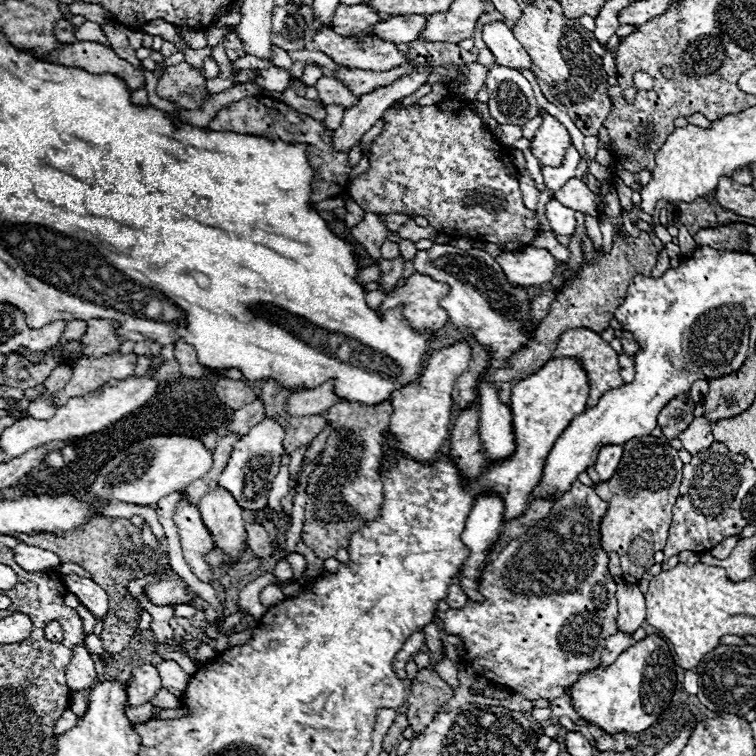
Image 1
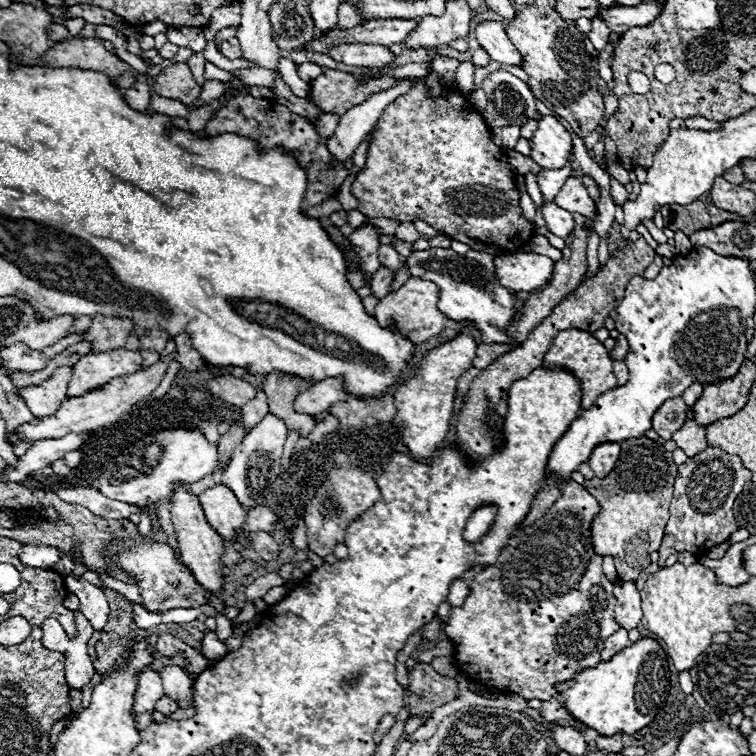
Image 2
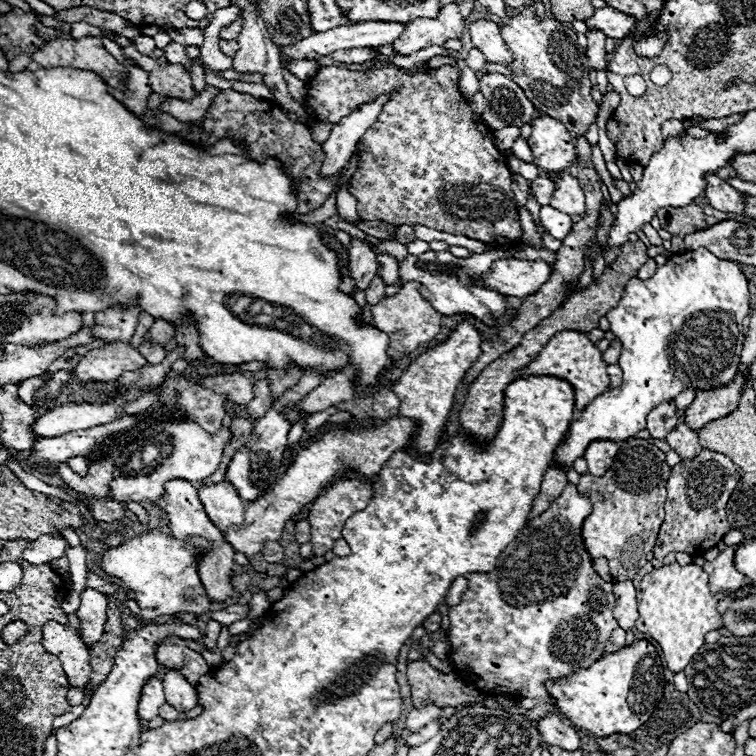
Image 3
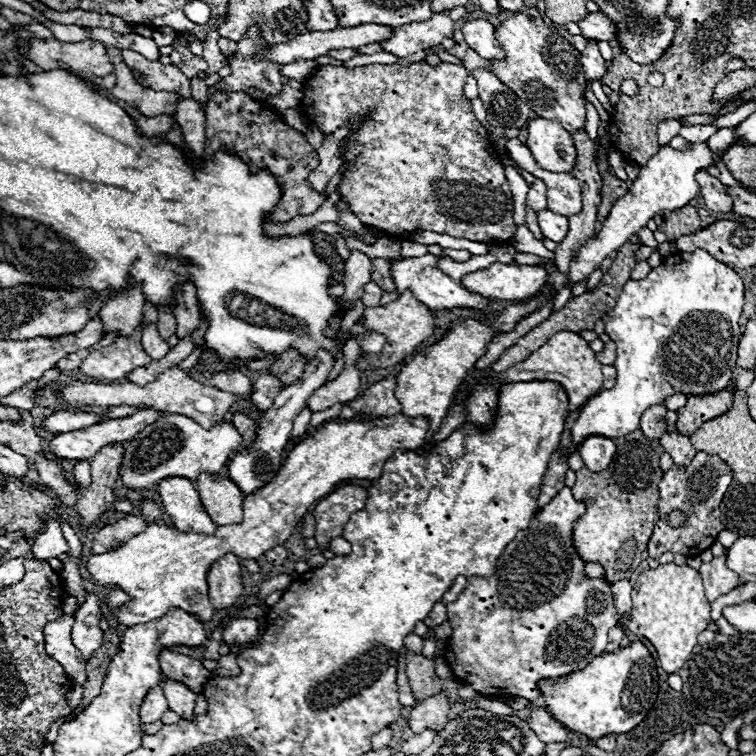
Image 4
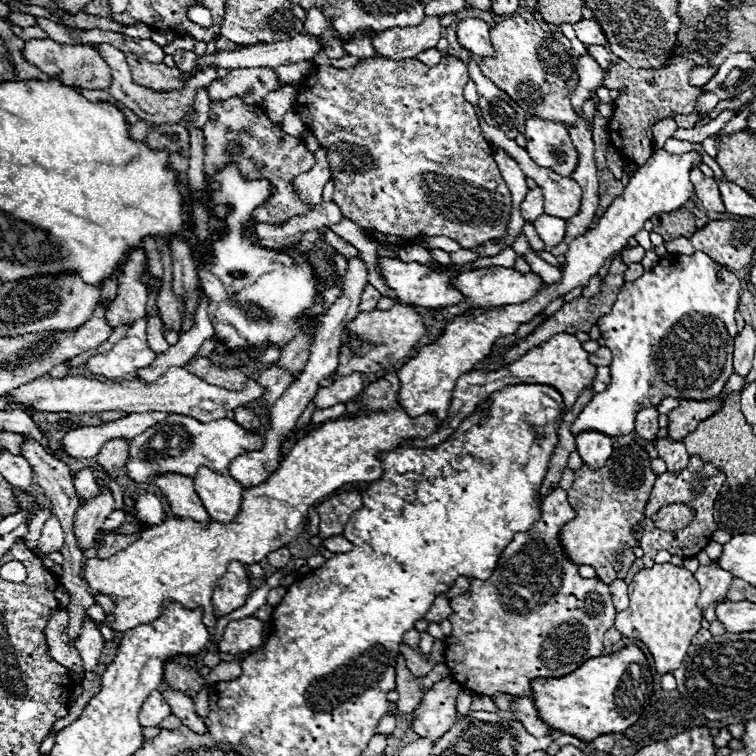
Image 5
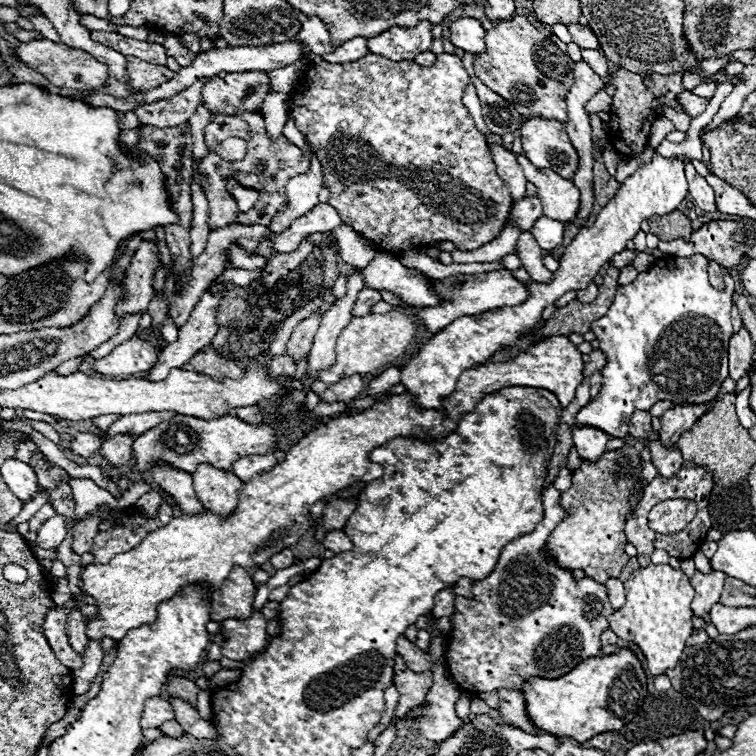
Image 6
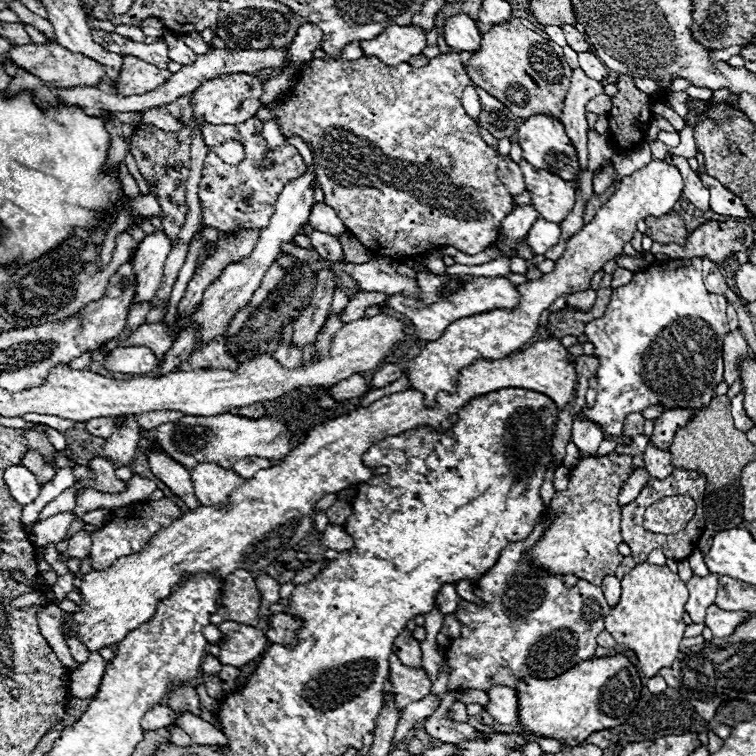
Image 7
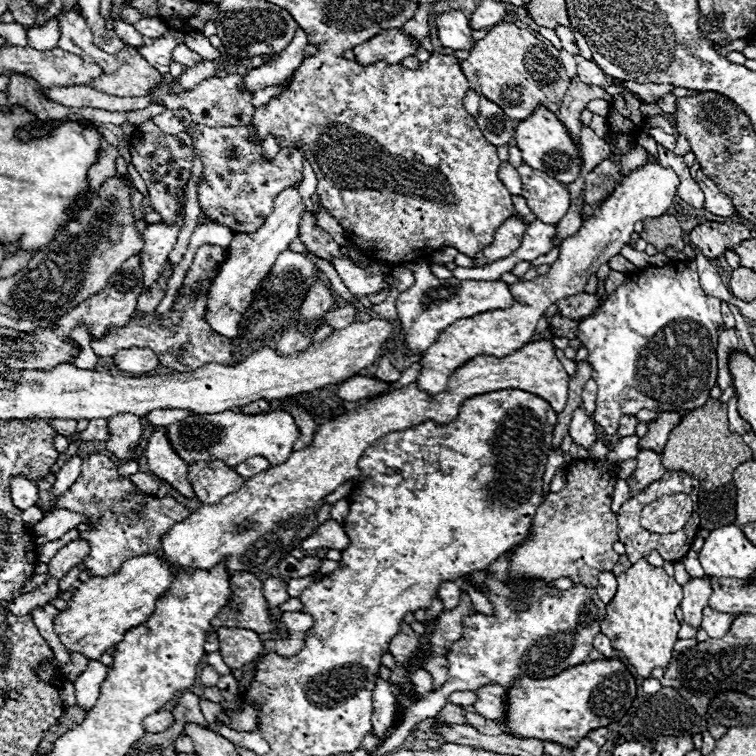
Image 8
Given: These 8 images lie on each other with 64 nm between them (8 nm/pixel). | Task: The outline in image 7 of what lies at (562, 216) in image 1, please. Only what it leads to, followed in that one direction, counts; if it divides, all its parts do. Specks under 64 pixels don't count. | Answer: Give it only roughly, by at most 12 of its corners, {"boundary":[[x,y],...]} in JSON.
{"boundary":[[538,218],[526,234],[534,256],[558,244],[560,226]]}

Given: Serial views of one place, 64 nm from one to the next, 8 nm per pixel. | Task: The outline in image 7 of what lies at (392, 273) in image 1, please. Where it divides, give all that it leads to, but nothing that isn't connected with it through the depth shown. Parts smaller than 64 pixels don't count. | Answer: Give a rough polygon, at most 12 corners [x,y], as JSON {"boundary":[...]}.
{"boundary":[[356,292],[342,312],[342,322],[360,320],[368,306],[386,302],[384,292]]}

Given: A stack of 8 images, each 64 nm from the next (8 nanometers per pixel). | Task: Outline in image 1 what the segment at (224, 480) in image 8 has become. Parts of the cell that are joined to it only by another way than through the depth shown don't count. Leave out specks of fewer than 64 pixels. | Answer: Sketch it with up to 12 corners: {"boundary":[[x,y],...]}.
{"boundary":[[220,486],[202,496],[202,522],[234,564],[246,544],[244,510]]}

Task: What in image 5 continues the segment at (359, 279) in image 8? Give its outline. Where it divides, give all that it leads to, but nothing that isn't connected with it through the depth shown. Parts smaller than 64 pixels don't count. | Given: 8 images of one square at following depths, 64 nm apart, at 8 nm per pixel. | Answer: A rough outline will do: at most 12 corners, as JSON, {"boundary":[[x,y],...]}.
{"boundary":[[378,258],[378,272],[402,304],[442,308],[462,294],[456,274]]}

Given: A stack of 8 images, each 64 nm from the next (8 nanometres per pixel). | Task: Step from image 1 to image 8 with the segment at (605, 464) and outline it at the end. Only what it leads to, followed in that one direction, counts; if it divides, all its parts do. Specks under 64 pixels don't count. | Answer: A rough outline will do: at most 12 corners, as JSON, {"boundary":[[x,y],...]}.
{"boundary":[[582,406],[574,410],[568,432],[588,450],[598,430]]}

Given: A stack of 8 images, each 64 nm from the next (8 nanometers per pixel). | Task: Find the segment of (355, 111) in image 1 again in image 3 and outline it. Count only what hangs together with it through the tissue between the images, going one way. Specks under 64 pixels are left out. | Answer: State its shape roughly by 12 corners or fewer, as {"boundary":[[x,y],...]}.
{"boundary":[[388,96],[364,104],[332,128],[318,172],[328,178],[348,166],[358,140]]}

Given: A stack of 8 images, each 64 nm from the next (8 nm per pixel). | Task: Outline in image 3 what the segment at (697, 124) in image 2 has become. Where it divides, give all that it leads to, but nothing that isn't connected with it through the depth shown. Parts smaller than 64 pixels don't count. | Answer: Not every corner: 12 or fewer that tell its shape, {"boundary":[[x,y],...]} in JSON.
{"boundary":[[744,114],[710,118],[702,122],[684,120],[686,128],[698,124],[710,132],[722,132],[742,120]]}

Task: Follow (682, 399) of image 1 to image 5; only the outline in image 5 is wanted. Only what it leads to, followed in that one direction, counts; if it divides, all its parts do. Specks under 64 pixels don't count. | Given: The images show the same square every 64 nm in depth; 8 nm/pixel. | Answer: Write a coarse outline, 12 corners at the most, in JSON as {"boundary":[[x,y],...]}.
{"boundary":[[646,408],[634,418],[634,432],[644,440],[658,436],[658,412]]}

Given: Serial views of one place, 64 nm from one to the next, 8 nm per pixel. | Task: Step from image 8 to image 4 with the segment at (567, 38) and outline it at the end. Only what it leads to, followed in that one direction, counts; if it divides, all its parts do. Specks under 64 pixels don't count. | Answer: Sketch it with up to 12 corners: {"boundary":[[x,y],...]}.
{"boundary":[[600,12],[578,22],[586,40],[614,40],[614,24]]}

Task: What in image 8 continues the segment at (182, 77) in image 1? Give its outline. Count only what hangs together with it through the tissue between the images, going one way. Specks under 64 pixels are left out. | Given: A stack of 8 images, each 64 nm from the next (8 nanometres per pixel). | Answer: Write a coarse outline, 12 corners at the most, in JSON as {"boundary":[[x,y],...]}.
{"boundary":[[136,48],[116,54],[120,68],[88,86],[136,98],[162,82]]}

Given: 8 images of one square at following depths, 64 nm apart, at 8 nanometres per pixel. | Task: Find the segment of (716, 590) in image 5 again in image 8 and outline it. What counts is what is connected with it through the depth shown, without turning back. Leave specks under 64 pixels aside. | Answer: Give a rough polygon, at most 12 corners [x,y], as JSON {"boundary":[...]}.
{"boundary":[[690,578],[682,586],[682,622],[700,628],[712,594],[710,580]]}

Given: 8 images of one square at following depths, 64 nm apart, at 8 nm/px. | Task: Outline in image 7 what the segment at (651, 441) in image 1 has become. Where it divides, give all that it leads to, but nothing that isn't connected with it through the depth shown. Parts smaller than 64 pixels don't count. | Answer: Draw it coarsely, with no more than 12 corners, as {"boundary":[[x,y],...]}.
{"boundary":[[632,456],[582,458],[526,552],[600,586],[622,562],[618,492]]}

